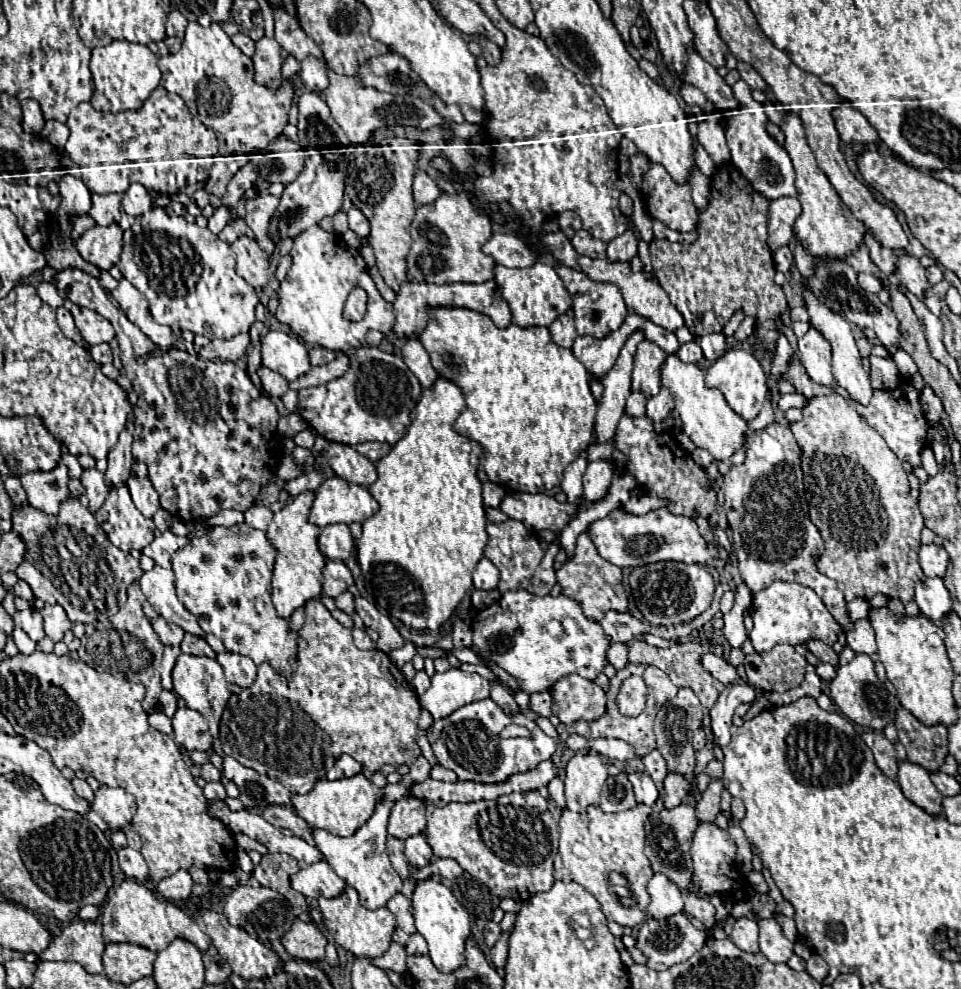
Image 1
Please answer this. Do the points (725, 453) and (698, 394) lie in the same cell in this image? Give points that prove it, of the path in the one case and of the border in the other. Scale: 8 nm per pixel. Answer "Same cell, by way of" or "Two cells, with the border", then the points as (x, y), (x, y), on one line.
Same cell, by way of (711, 422)

